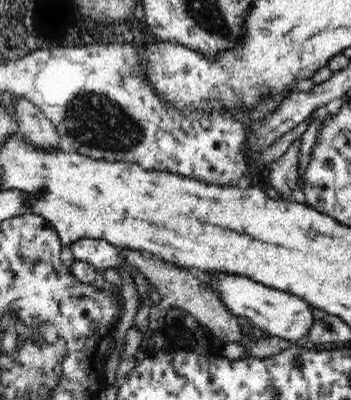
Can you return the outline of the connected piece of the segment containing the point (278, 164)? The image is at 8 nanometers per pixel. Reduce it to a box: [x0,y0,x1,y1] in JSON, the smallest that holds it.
[269,138,301,199]

